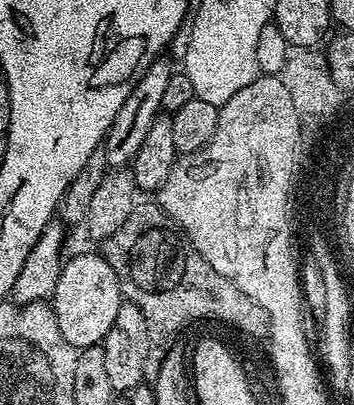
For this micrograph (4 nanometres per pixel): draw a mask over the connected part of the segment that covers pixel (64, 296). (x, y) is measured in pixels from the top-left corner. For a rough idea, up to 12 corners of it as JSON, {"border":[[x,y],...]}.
{"border":[[98,252],[64,260],[53,298],[76,351],[102,345],[125,304]]}

